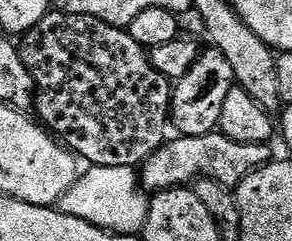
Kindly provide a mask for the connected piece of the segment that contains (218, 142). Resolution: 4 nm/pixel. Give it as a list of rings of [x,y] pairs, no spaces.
[[[219,133],[176,137],[173,143],[172,140],[165,142],[139,168],[140,186],[145,192],[155,193],[171,187],[183,187],[201,178],[213,179],[223,187],[235,189],[250,173],[273,162],[274,155],[270,148],[268,143],[243,143]]]

